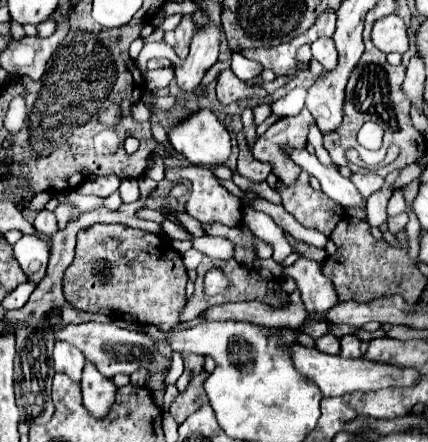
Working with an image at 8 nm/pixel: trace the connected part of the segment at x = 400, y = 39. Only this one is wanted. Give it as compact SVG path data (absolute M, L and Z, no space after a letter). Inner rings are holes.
M384 16L374 22L372 34L370 34L374 46L382 52L400 52L404 54L408 50L408 36L406 36L406 26L400 16Z

